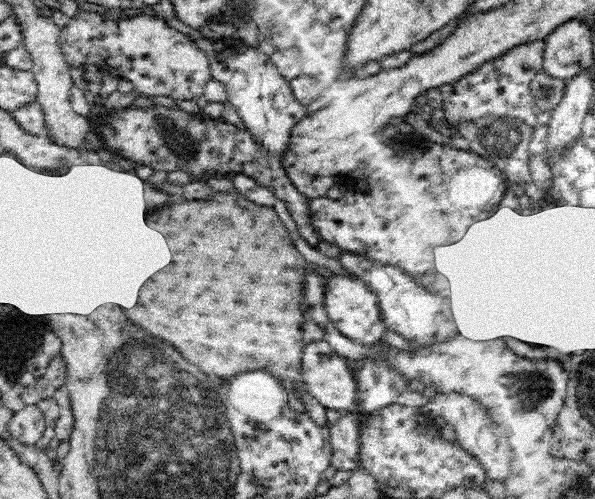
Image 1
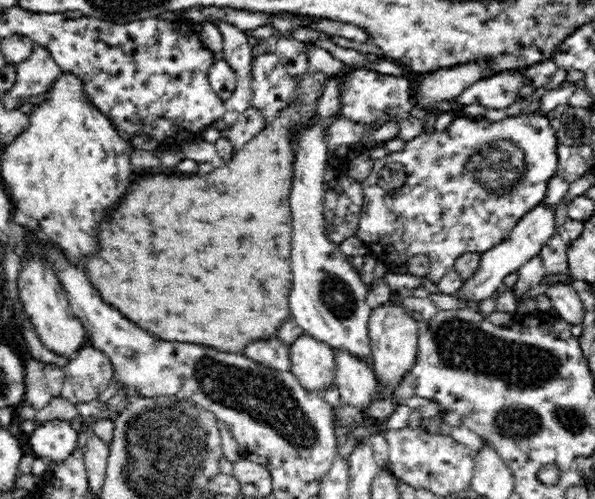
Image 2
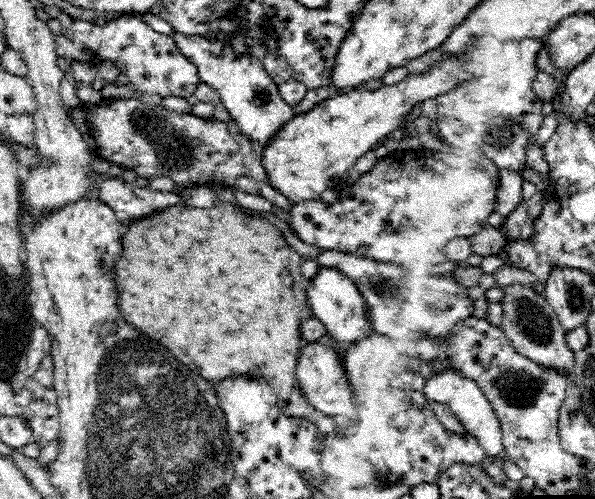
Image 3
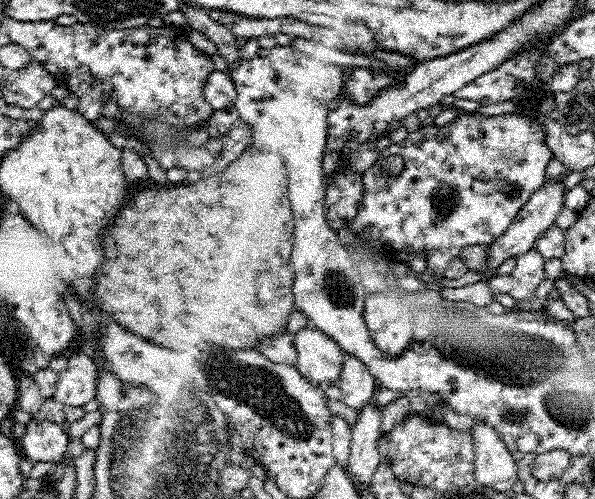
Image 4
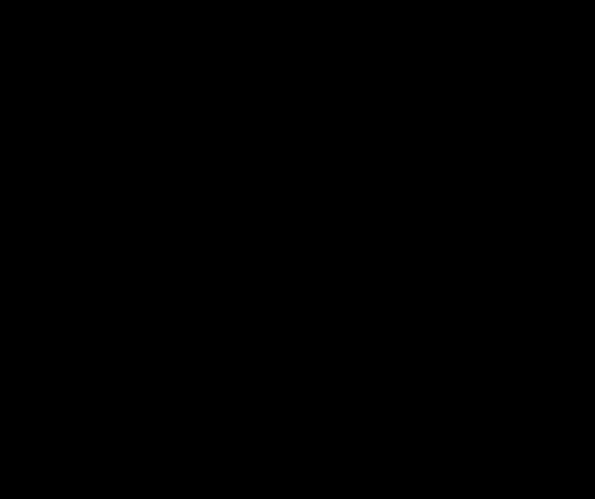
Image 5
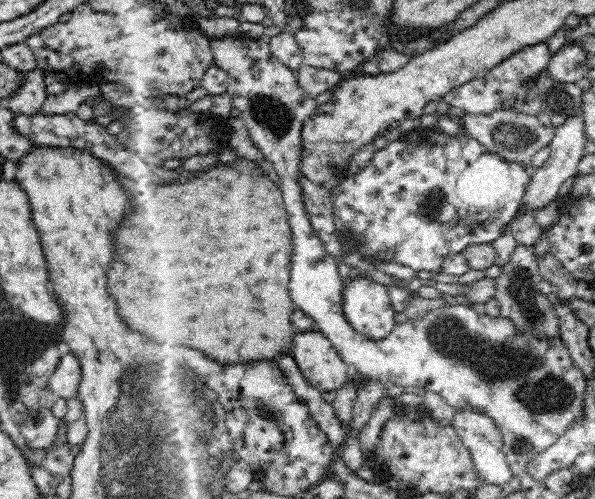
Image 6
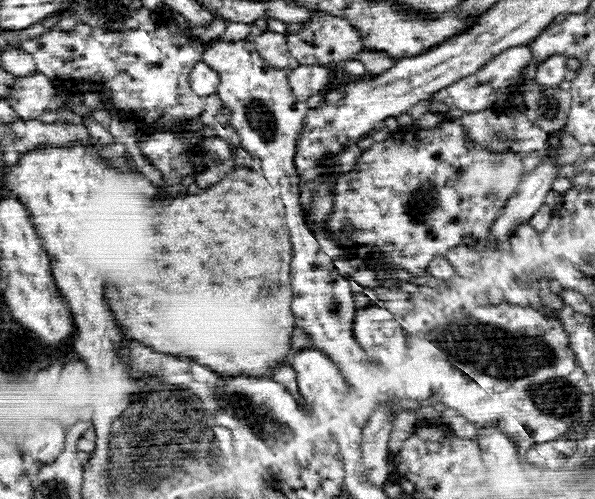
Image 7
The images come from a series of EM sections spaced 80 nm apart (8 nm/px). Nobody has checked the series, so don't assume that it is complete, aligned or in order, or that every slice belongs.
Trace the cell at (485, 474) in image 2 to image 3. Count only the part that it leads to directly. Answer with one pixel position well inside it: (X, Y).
(464, 396)

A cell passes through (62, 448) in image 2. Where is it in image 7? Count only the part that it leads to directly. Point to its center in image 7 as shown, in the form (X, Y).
(44, 440)

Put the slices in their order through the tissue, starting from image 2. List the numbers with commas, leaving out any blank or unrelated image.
2, 4, 7, 6, 1, 3

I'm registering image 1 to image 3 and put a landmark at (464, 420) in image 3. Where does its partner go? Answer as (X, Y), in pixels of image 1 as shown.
(464, 434)

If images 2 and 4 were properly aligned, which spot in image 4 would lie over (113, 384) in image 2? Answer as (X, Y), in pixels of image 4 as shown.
(110, 392)

